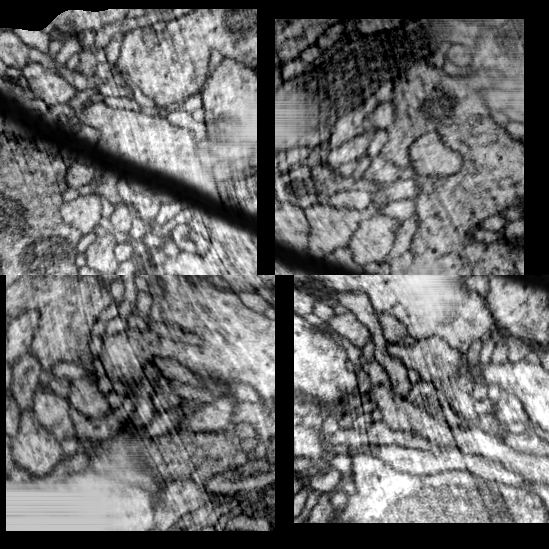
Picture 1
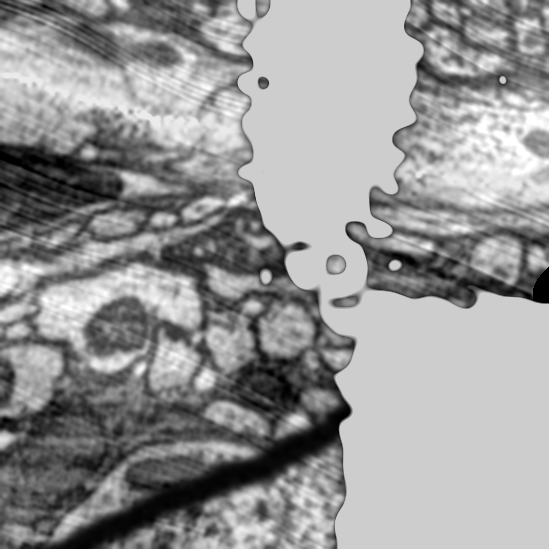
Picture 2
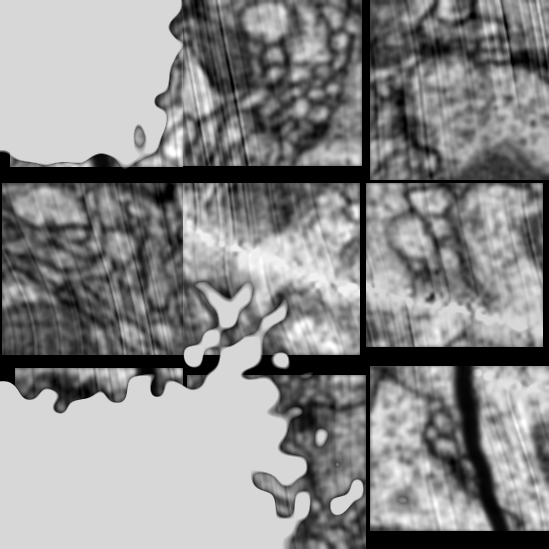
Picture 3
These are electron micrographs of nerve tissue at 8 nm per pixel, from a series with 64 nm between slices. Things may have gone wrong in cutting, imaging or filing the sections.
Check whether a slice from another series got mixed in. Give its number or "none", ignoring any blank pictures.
2

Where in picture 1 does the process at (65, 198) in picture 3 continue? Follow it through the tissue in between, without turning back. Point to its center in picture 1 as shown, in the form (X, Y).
(433, 359)

